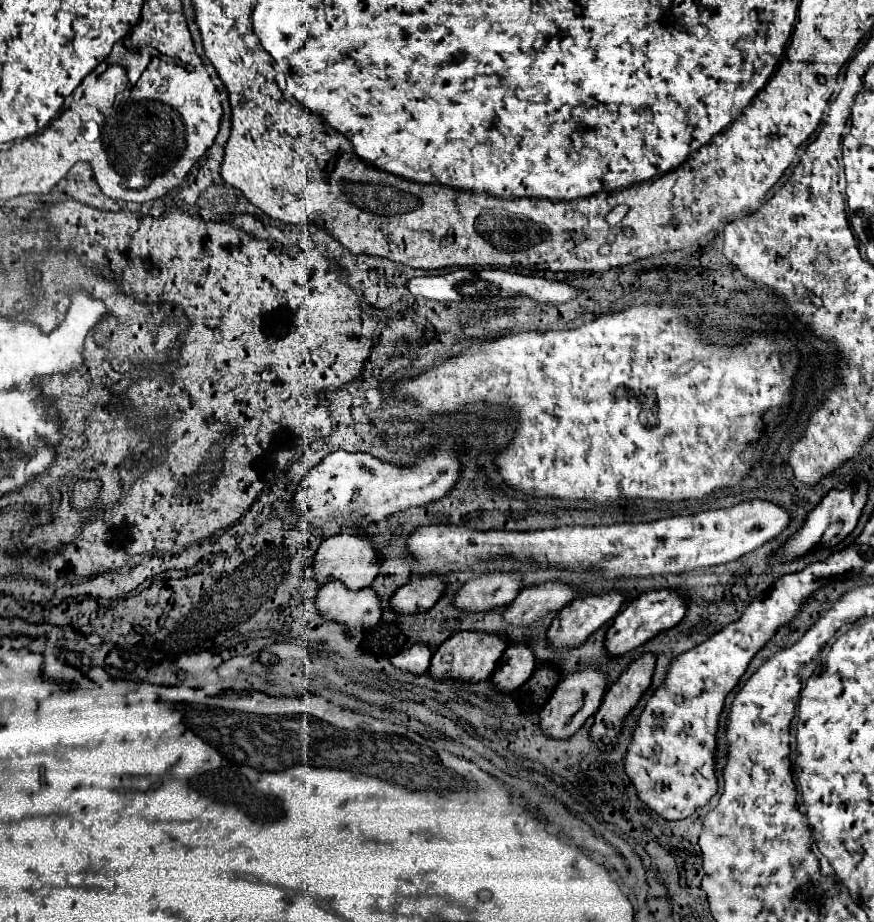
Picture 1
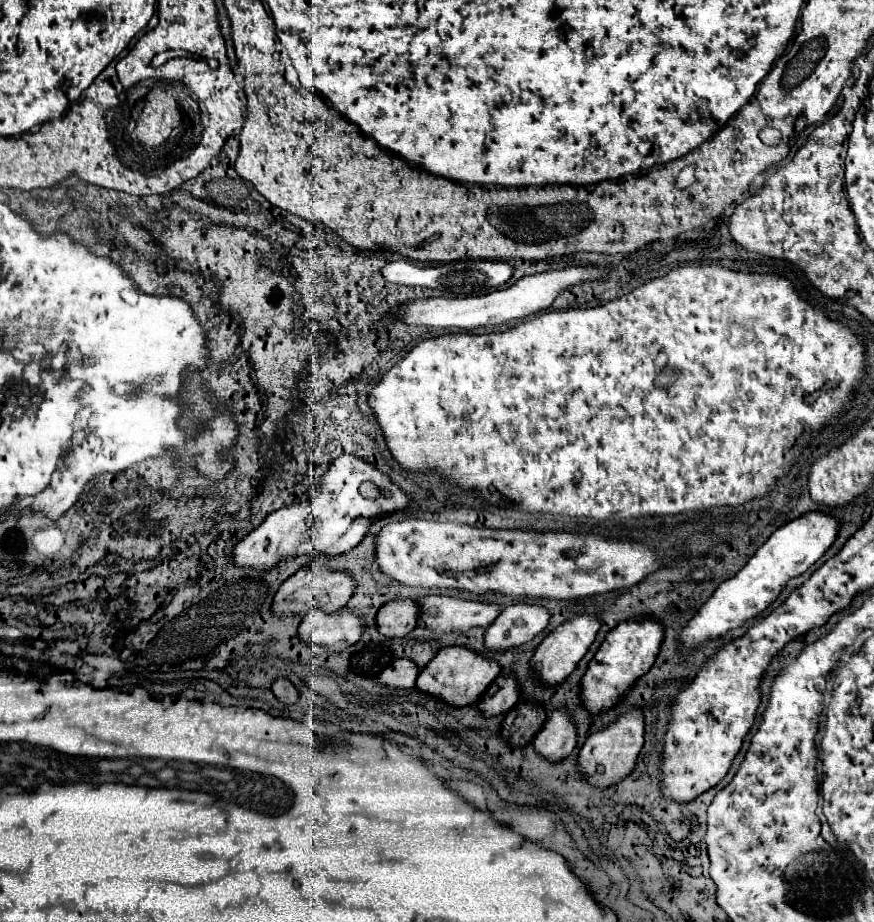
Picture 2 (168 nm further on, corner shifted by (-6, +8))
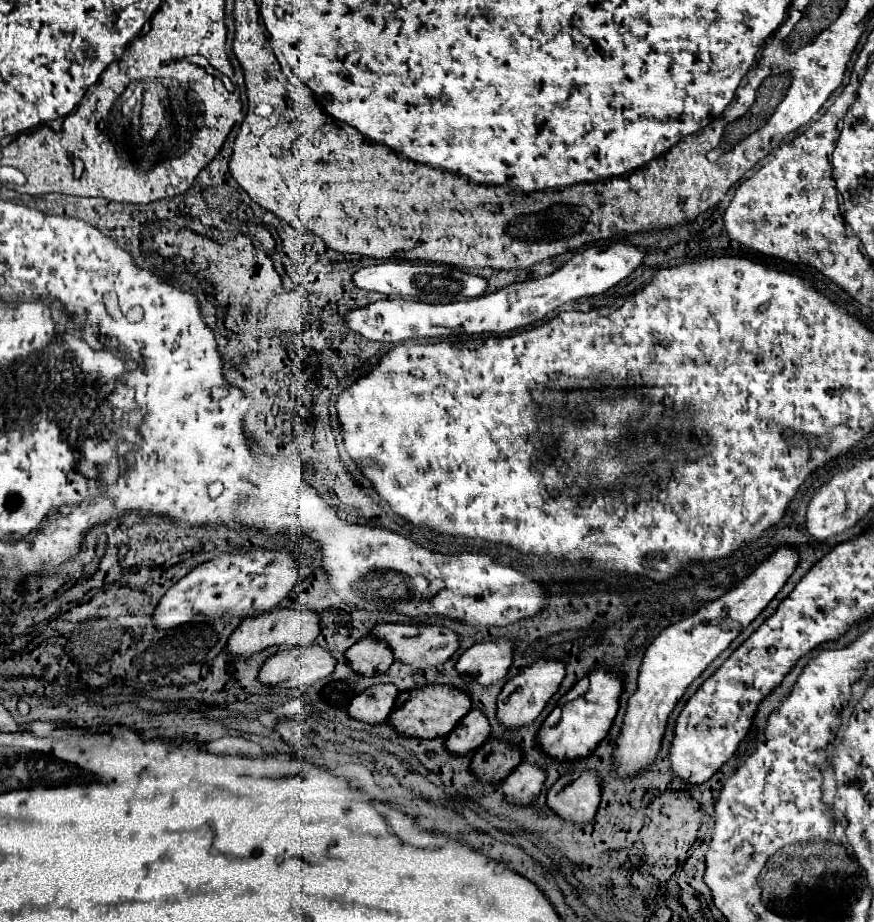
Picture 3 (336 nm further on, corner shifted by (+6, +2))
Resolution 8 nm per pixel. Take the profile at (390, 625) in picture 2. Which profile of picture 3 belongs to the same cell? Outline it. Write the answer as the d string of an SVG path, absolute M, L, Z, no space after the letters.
M365 637L359 643L355 643L353 647L349 647L345 651L345 659L347 659L351 671L361 677L381 675L393 663L391 651L387 651L387 645L383 647L379 641L369 639L369 637Z

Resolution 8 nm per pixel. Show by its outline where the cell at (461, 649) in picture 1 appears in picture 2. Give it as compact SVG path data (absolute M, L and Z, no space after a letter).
M447 645L447 647L441 647L441 651L427 663L425 669L421 669L415 687L455 707L463 707L479 701L479 697L485 693L485 689L493 683L493 679L499 673L501 673L501 665L495 659L485 657L483 653L477 653L465 645Z

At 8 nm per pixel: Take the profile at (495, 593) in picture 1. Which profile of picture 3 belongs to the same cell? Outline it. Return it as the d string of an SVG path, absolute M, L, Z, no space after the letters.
M385 623L385 625L377 625L371 631L373 637L377 637L381 643L385 643L391 653L393 659L399 663L405 663L413 669L425 669L425 667L435 667L435 665L443 665L459 647L459 637L447 629L447 627L437 627L437 625L393 625L393 623Z

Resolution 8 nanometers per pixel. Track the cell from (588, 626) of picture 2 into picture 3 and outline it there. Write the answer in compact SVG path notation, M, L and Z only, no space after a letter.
M541 659L533 663L531 667L523 669L519 675L515 675L511 681L505 683L503 691L497 697L497 721L503 729L521 729L525 725L531 725L547 701L553 697L553 693L559 689L561 681L565 677L565 663L559 659Z

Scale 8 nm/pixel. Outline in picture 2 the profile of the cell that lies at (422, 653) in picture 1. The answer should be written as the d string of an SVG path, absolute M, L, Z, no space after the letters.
M395 659L381 675L379 675L379 683L389 685L389 687L401 687L401 689L409 689L415 687L419 675L419 667L413 659Z

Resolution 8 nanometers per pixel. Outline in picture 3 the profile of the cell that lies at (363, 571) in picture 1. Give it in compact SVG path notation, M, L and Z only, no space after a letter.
M283 609L271 611L263 617L241 621L241 625L231 633L225 649L233 657L251 657L267 647L295 647L295 645L311 645L319 635L319 615L313 611L297 611L297 609Z

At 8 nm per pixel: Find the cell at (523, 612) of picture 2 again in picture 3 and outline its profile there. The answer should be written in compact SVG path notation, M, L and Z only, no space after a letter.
M507 639L477 643L459 657L455 669L475 677L479 685L489 687L507 675L511 665L511 649L513 643Z

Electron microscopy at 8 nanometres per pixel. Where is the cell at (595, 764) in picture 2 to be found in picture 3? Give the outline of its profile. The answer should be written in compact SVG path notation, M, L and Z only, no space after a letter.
M575 771L561 777L547 793L549 809L563 821L583 825L593 821L601 801L597 773Z

